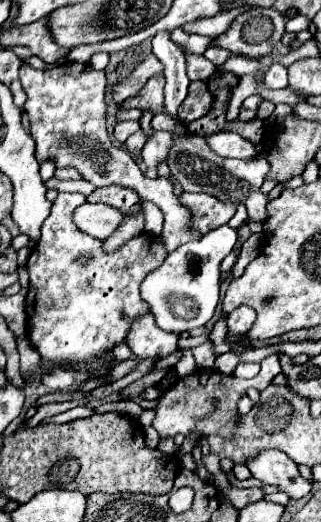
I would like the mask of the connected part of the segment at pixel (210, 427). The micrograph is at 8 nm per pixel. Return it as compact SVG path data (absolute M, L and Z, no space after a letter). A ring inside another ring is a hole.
M278 356L264 358L260 372L250 380L236 378L232 374L222 374L216 370L194 370L192 374L184 376L180 382L176 382L170 390L166 390L156 400L156 406L152 408L156 414L152 420L152 426L158 430L160 440L174 438L178 434L182 434L182 436L194 434L198 438L218 434L222 438L232 438L232 434L236 432L236 420L238 420L238 408L236 408L238 400L244 396L244 392L248 388L264 390L266 386L270 386L272 378L280 372L282 372L282 368L280 368ZM216 398L220 400L218 406L212 404L212 400L216 400Z

